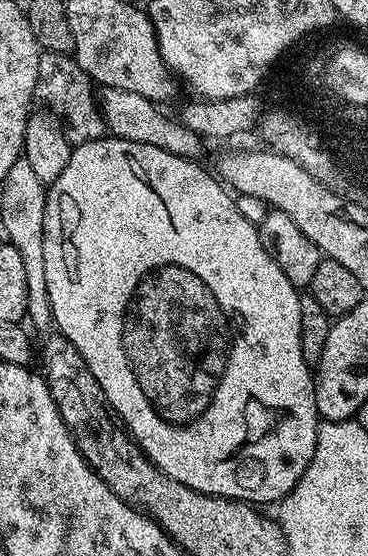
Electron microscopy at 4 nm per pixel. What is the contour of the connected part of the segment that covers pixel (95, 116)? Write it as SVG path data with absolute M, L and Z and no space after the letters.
M45 50L39 54L38 84L34 90L37 102L53 109L61 116L66 136L72 145L103 138L104 120L94 90L96 90L95 84L84 73L84 69L80 69L73 54Z

